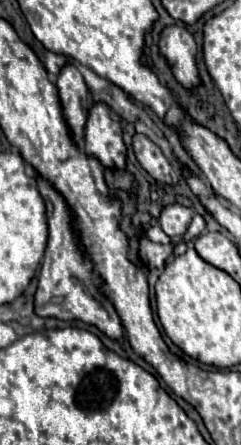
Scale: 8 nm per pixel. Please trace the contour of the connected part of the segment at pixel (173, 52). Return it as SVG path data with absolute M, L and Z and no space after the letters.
M166 26L160 36L160 52L172 66L176 80L192 90L200 84L196 68L196 42L188 30L182 26Z

